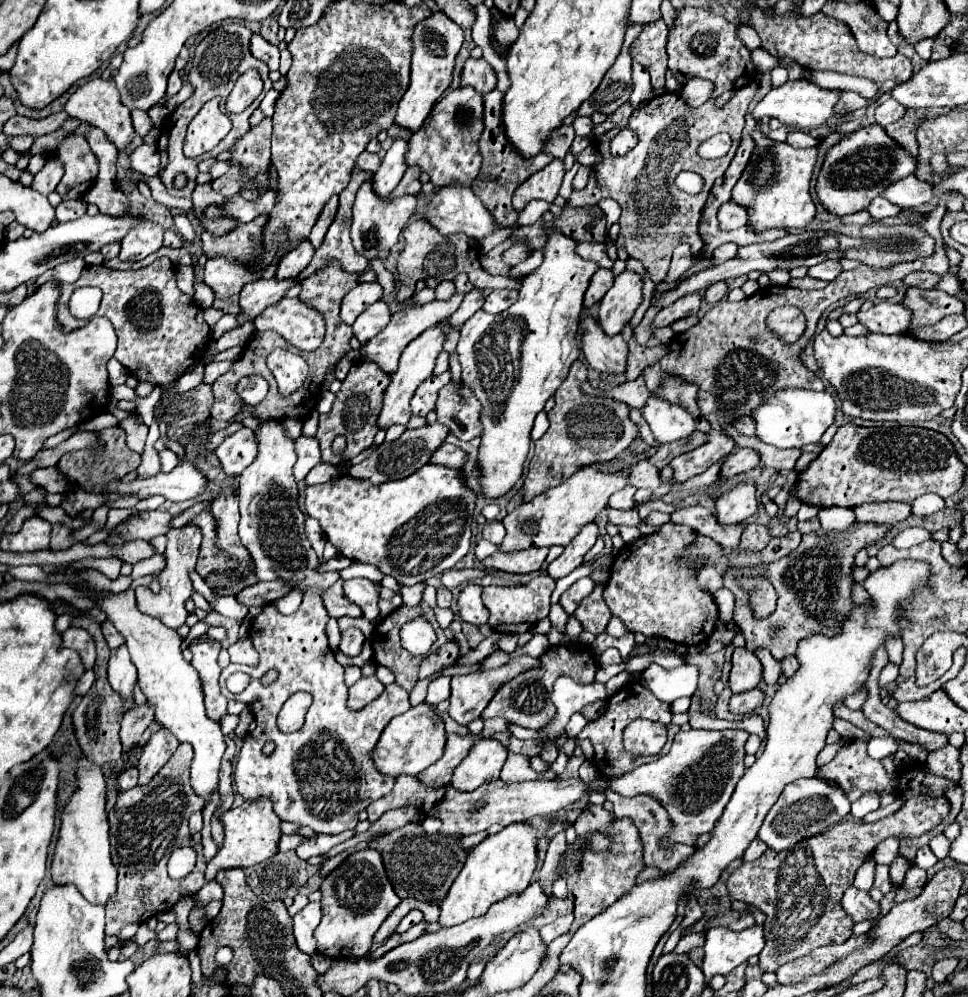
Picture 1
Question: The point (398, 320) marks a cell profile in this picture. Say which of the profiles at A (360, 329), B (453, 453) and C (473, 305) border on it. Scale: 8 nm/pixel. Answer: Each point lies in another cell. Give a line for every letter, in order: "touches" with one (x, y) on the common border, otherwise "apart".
A: touches (380, 330)
B: apart
C: touches (458, 308)

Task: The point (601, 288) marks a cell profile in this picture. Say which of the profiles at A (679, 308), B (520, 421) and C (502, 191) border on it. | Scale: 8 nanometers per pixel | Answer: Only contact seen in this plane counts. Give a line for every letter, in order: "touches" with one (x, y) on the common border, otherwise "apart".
A: apart
B: touches (586, 290)
C: apart

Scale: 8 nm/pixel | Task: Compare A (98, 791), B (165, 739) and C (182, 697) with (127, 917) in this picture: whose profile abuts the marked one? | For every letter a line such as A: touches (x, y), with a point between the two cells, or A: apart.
A: touches (111, 859)
B: touches (160, 768)
C: touches (189, 772)

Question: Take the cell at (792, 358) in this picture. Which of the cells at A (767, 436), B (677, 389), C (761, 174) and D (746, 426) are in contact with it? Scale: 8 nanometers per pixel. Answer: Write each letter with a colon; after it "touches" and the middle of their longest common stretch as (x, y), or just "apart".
A: touches (784, 388)
B: touches (696, 396)
C: apart
D: touches (739, 418)

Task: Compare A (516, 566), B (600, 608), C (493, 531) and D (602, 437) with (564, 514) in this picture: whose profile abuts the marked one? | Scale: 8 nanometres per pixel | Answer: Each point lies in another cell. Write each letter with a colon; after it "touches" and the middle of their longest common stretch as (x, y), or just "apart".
A: touches (523, 550)
B: apart
C: touches (505, 533)
D: touches (558, 484)

